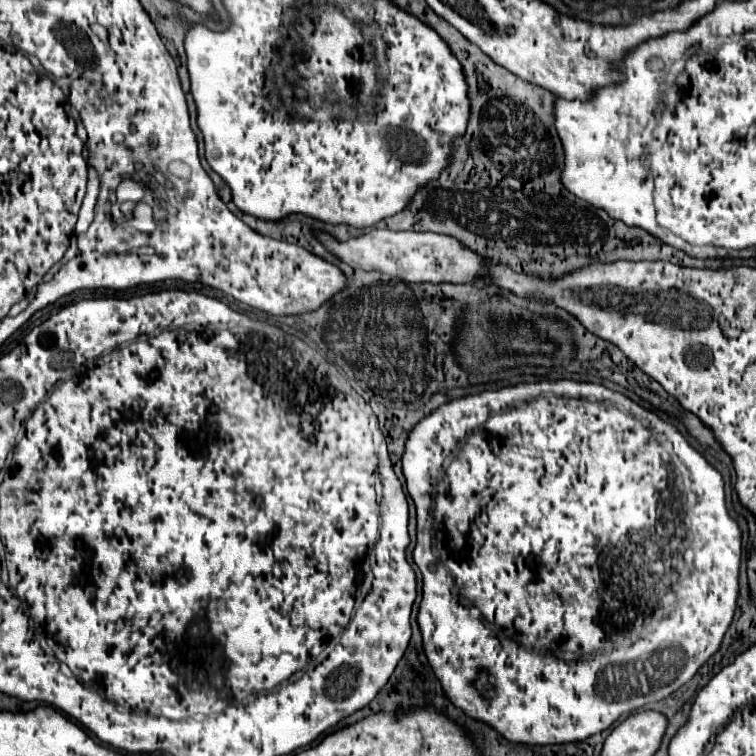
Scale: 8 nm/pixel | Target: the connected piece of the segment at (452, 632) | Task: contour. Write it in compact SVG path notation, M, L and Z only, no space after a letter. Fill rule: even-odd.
M563 379L519 383L515 387L505 387L499 391L483 391L481 395L453 399L429 413L409 433L403 453L403 475L407 479L407 491L415 499L419 515L417 547L413 551L413 559L423 573L423 601L417 621L423 633L425 655L453 705L461 707L469 717L489 723L505 739L529 745L551 745L587 739L607 729L621 715L633 713L647 703L661 701L673 691L677 691L719 649L735 613L739 591L737 575L741 561L741 531L725 509L723 477L703 459L701 453L697 453L687 443L687 439L675 427L661 421L655 413L641 409L627 397L609 391L602 384L577 383ZM525 393L543 395L525 403ZM659 437L665 437L665 449L669 449L671 457L663 451ZM671 459L675 463L683 463L691 477L691 489L697 497L691 509L677 507L673 501L677 491L681 489L681 483L675 483L675 469L669 463ZM559 651L573 653L579 659L567 661L561 657ZM597 651L601 651L601 657L605 657L609 665L605 665L601 657L593 657ZM479 669L489 669L495 685L493 697L483 697L475 693L471 679L477 675Z

